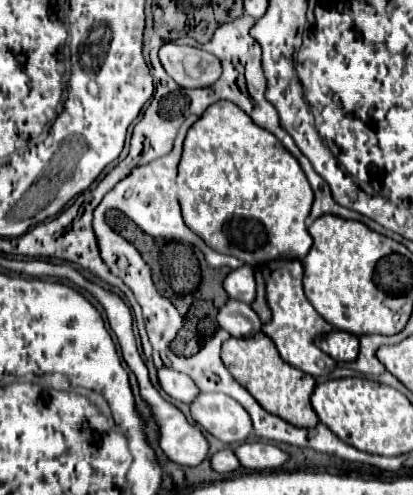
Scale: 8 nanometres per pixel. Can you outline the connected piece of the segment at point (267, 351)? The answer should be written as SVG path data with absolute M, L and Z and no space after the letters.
M262 331L250 339L230 337L222 345L222 361L232 373L232 377L250 391L250 395L272 415L278 415L284 421L290 421L296 427L316 427L318 415L310 405L310 395L316 387L316 379L308 373L298 371L296 367L282 361L276 351L274 341Z

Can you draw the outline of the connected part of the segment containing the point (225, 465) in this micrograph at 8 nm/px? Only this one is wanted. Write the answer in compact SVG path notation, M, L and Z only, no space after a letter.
M222 449L212 457L212 467L218 473L232 473L232 471L236 471L240 467L240 463L238 463L238 457L234 455L234 451Z

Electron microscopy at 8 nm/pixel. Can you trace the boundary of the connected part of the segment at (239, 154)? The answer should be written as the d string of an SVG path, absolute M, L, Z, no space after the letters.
M218 101L210 105L204 115L188 129L176 185L184 223L218 253L234 255L246 265L254 267L274 259L302 261L312 247L312 237L304 223L312 207L312 187L300 163L270 131L258 127L242 109L230 101Z

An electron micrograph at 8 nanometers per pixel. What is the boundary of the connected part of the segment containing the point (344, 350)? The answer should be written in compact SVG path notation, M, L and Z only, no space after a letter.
M330 331L314 341L334 361L354 361L358 357L358 337L346 331Z

